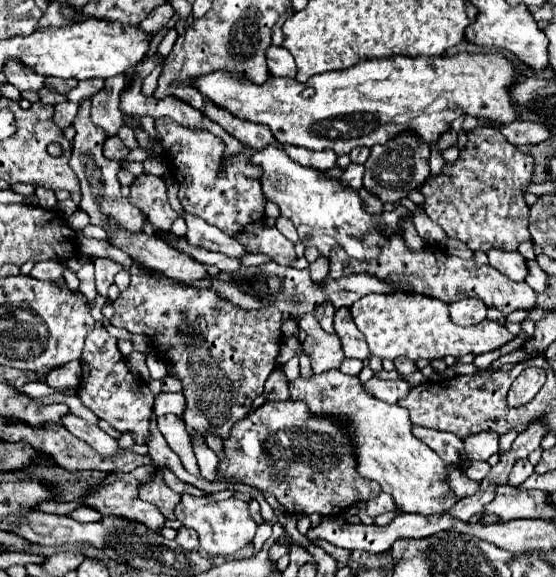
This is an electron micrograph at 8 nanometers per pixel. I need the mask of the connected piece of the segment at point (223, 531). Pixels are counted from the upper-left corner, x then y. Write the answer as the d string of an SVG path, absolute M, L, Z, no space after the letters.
M183 495L181 503L175 507L175 517L185 525L199 533L201 549L209 555L233 555L235 551L249 545L255 537L255 521L249 515L249 505L231 497L227 501L211 501L207 497L191 497Z

